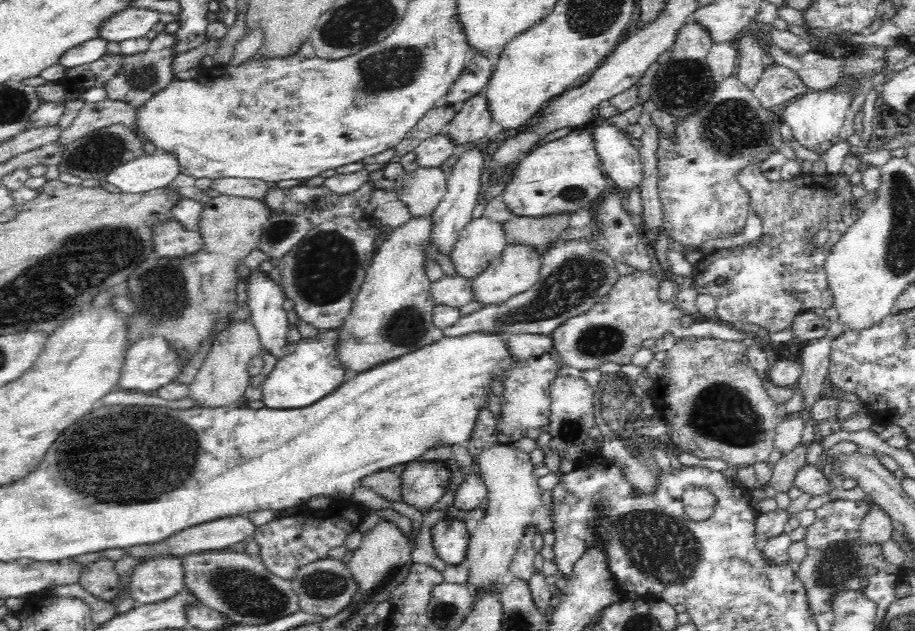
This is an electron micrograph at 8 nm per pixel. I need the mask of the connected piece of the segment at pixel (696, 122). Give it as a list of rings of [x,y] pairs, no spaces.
[[[735,75],[717,83],[712,100],[695,116],[676,127],[676,138],[669,140],[659,132],[657,191],[664,207],[663,230],[681,248],[697,249],[712,237],[734,234],[739,237],[749,213],[749,193],[734,179],[734,173],[756,159],[768,158],[775,151],[776,136],[771,131],[773,115],[762,107],[760,99]]]

